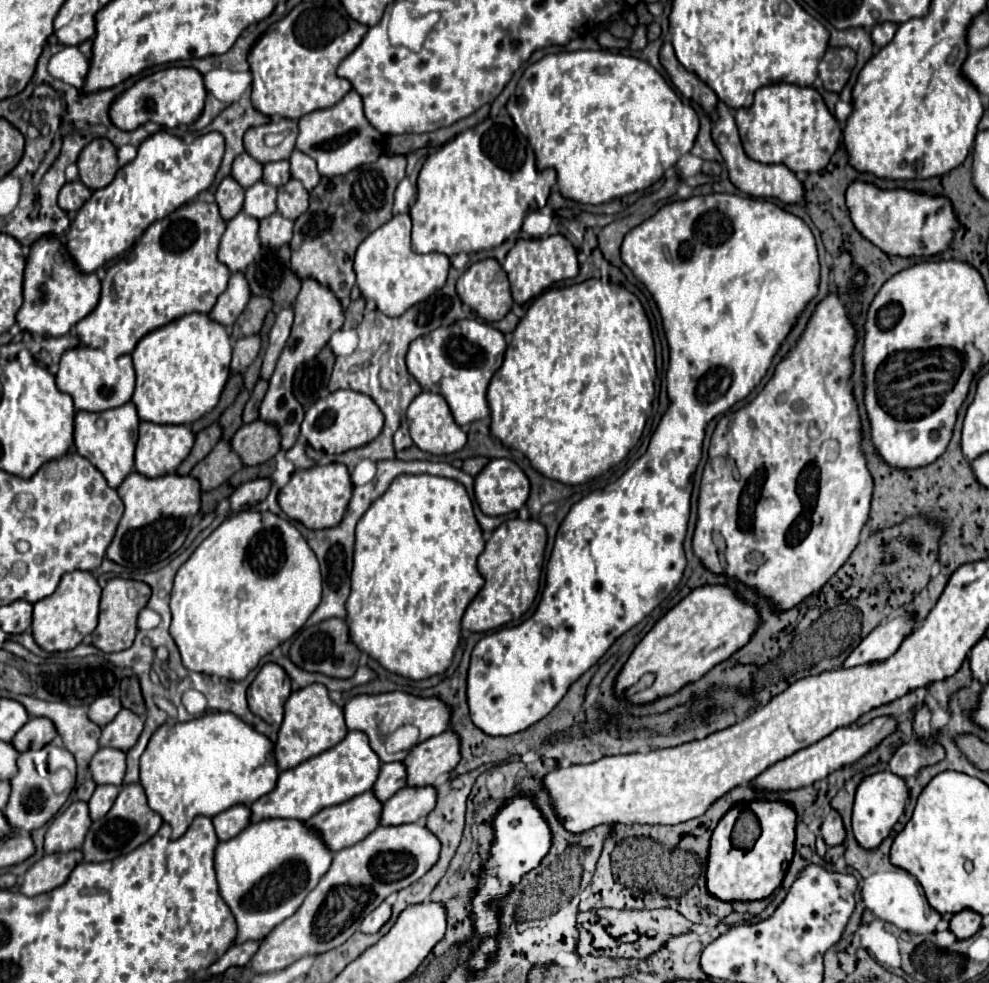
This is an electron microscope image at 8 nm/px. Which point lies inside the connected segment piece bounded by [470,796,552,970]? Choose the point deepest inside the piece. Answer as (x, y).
(522, 837)

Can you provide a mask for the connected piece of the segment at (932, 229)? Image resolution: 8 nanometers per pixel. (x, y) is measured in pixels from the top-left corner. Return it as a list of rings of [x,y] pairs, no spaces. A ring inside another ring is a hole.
[[[866,182],[850,184],[846,202],[854,226],[872,244],[890,256],[934,256],[944,252],[958,228],[958,218],[948,198],[934,198],[910,190],[880,190]]]

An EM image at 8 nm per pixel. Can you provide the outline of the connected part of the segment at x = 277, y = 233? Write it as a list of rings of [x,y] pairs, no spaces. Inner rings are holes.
[[[272,214],[260,222],[258,238],[264,248],[280,248],[292,240],[292,220],[286,220],[282,214]]]

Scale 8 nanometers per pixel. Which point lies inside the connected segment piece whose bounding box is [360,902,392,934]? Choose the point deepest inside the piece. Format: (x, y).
(377, 918)

